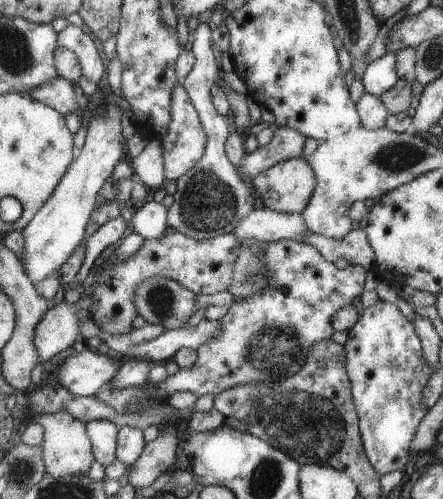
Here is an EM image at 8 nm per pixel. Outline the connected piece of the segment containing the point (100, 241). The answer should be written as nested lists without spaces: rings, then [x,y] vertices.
[[[119,216],[99,227],[99,229],[86,240],[84,261],[75,276],[75,281],[82,282],[87,279],[87,275],[91,273],[97,257],[99,257],[109,245],[119,241],[121,235],[125,233],[125,229],[127,229],[127,223],[125,223],[123,217]]]

